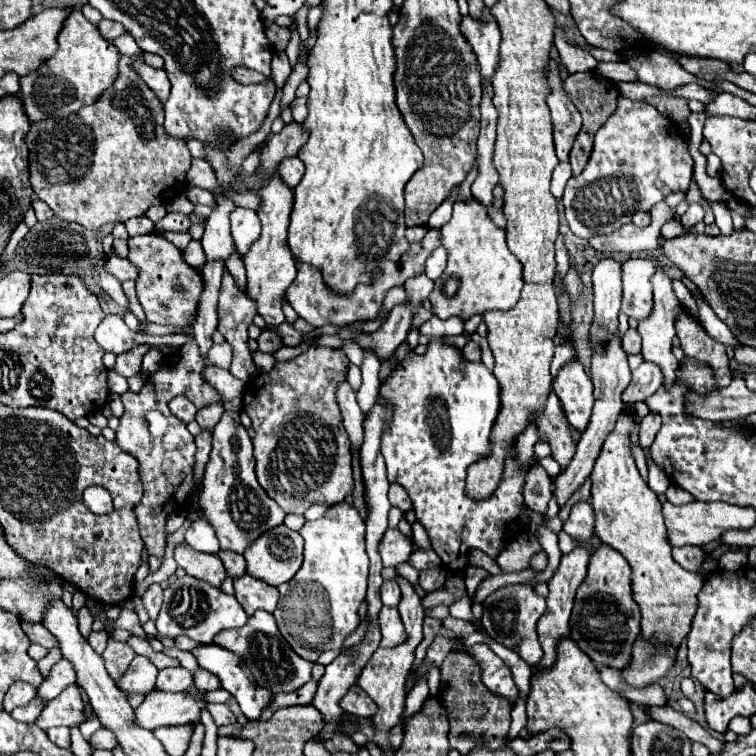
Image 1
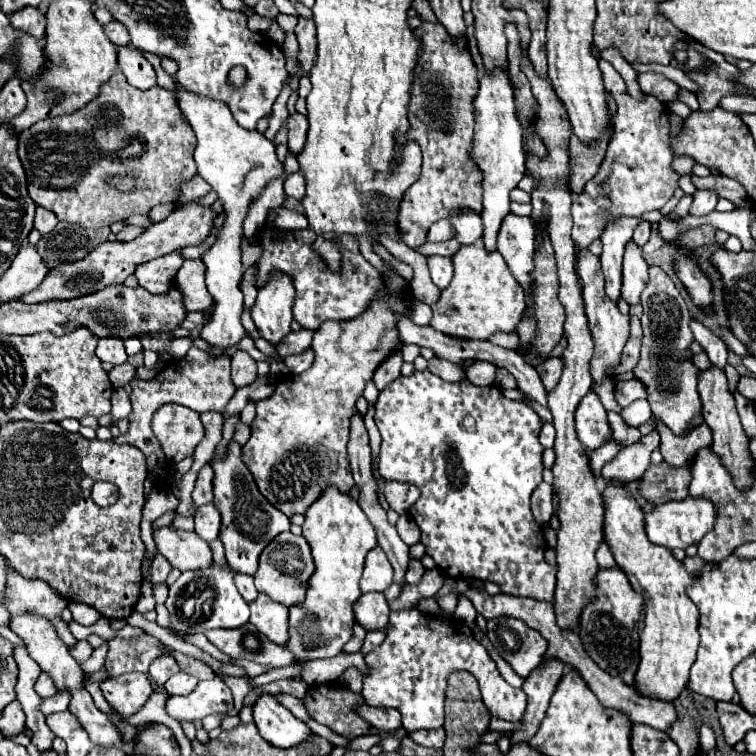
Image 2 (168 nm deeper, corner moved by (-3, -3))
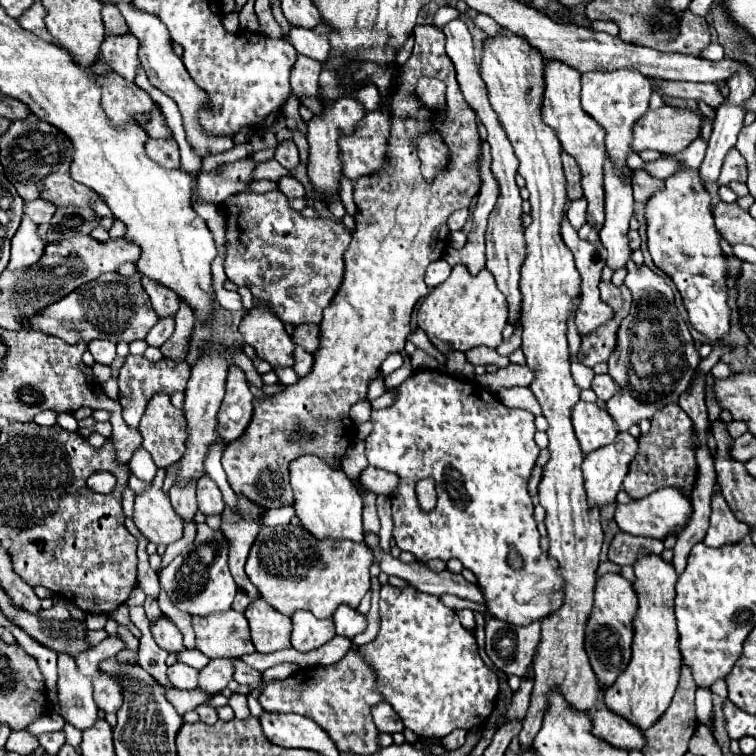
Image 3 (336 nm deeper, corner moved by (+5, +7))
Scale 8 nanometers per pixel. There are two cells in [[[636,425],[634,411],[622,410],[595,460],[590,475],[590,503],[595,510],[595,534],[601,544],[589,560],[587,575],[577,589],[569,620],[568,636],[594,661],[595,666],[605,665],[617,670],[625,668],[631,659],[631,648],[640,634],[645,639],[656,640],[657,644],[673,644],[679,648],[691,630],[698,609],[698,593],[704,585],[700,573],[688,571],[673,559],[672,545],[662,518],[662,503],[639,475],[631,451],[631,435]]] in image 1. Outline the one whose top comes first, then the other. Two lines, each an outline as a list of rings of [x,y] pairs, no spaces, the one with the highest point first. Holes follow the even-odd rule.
[[[622,410],[595,460],[590,475],[595,534],[601,542],[619,551],[631,566],[633,598],[641,608],[640,634],[645,639],[656,640],[657,644],[673,644],[679,648],[691,630],[698,609],[698,593],[704,581],[700,573],[688,571],[673,559],[662,518],[662,503],[639,475],[631,451],[631,435],[636,425],[634,411]]]
[[[601,542],[589,560],[587,575],[583,583],[577,589],[569,620],[570,634],[568,636],[594,661],[595,666],[605,665],[620,670],[625,668],[631,659],[631,648],[640,635],[640,620],[641,608],[633,598],[632,569],[629,562],[620,555],[619,551]]]

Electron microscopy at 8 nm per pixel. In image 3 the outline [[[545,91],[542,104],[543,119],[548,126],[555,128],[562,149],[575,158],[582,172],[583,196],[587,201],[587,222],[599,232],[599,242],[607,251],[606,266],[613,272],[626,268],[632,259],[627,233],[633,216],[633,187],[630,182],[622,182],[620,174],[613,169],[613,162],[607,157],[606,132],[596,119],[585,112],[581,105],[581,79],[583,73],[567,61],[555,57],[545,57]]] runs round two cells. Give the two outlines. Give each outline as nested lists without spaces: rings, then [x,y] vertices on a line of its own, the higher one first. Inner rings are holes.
[[[545,57],[545,91],[542,104],[543,119],[548,126],[555,128],[562,149],[575,158],[582,172],[583,196],[587,201],[587,222],[599,233],[605,221],[604,164],[606,162],[606,132],[596,119],[585,112],[581,105],[581,79],[583,73],[567,61],[555,57]]]
[[[609,158],[604,164],[605,221],[599,233],[599,242],[607,251],[606,266],[613,272],[626,268],[632,259],[627,233],[633,216],[633,187],[622,182],[622,176],[613,169]]]

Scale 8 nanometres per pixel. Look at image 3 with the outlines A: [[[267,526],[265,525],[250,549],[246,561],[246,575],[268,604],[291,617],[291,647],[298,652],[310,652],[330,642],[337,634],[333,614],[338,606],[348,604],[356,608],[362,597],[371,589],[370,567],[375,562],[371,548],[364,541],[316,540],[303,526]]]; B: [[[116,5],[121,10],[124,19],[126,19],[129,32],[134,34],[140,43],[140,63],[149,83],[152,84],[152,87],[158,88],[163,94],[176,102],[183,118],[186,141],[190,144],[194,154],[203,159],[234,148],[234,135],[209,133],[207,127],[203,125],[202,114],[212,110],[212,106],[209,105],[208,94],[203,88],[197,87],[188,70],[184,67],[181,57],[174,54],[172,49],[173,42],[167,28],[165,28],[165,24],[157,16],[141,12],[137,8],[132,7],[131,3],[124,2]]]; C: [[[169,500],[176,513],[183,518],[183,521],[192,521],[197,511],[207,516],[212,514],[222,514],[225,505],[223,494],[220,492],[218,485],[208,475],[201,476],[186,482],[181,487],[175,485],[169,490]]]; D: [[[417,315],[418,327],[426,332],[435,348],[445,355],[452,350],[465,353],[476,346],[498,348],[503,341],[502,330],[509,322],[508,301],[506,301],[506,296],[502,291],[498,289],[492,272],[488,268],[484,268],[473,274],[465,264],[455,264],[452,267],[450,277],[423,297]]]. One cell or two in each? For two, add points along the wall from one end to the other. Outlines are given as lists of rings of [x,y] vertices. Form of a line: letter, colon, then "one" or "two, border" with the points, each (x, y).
A: two, border (291, 616), (298, 609), (308, 609), (317, 617), (332, 617)
B: one
C: two, border (199, 479), (196, 482), (197, 510)
D: one

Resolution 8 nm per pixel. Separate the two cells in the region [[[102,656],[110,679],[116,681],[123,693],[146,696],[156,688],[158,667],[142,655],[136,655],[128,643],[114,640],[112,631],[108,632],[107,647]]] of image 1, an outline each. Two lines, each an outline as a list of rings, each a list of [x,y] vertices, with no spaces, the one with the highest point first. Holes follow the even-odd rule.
[[[112,631],[108,632],[108,642],[105,652],[102,653],[105,660],[105,668],[110,675],[110,679],[116,681],[121,679],[124,671],[129,667],[135,658],[135,651],[129,647],[128,643],[120,643],[112,638]]]
[[[136,655],[121,679],[116,680],[117,687],[126,694],[146,696],[156,688],[158,667],[154,667],[149,659]]]

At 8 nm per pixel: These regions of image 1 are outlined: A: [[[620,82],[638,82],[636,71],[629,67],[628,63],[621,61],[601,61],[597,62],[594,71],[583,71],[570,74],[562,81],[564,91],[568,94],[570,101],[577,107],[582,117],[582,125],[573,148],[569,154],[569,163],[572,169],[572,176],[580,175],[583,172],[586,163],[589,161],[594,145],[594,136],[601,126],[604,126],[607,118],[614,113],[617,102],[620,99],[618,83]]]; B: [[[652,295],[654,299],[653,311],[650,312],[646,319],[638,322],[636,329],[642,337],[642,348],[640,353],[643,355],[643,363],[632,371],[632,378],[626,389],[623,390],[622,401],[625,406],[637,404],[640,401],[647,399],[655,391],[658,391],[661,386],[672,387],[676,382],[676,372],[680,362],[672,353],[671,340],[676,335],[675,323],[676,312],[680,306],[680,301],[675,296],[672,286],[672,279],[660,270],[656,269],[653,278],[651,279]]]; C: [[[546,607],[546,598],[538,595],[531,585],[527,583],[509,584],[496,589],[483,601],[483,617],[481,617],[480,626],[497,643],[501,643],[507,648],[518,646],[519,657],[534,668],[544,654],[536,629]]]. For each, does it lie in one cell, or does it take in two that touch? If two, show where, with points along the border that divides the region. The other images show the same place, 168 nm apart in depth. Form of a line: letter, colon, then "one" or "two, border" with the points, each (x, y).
A: two, border (593, 71), (604, 75), (617, 84)
B: two, border (644, 360), (654, 362), (660, 368), (663, 385)
C: one

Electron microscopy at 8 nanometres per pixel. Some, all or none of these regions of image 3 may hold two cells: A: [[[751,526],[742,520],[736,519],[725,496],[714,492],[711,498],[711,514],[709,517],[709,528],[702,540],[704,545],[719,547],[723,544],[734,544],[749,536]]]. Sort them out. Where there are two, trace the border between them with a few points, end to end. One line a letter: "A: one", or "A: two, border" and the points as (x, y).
A: one

